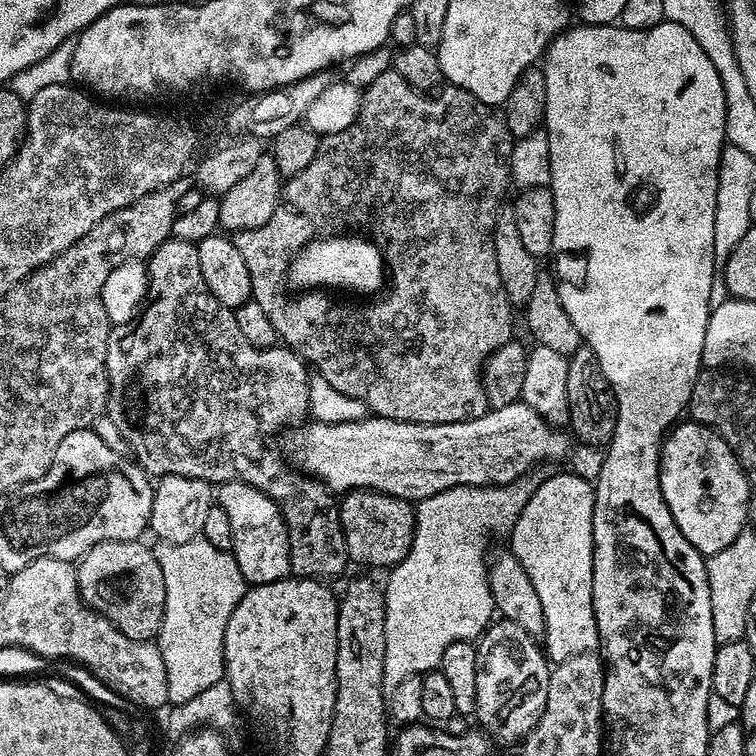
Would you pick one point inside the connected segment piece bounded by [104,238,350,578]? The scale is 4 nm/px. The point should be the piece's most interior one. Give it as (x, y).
(164, 392)

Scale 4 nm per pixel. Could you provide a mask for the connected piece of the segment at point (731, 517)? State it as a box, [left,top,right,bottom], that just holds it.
[660,422,749,554]

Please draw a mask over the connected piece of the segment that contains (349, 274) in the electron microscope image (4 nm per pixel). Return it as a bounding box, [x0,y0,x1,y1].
[290,234,386,294]

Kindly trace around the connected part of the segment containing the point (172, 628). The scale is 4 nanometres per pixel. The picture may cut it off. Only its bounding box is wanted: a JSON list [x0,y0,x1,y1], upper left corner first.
[154,532,246,702]

